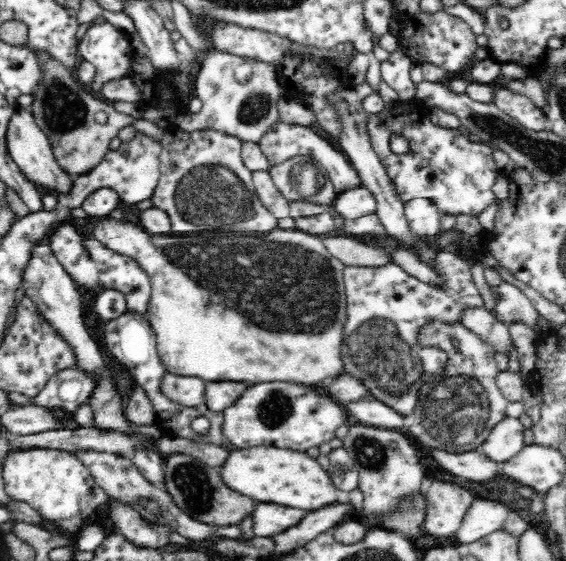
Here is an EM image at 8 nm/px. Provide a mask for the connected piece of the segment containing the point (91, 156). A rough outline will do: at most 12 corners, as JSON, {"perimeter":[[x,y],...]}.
{"perimeter":[[46,50],[31,114],[69,175],[141,119],[87,94]]}

